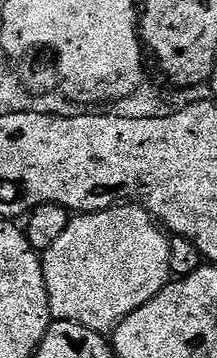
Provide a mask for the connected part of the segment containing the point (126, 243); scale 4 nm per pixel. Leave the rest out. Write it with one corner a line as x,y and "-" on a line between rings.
116,204
109,210
72,217
69,228
65,228
53,248
42,251
41,257
52,319
76,322
100,332
114,331
129,312
137,312
141,304
149,304
149,300
161,293
173,278
169,268
168,235
142,206
134,204

